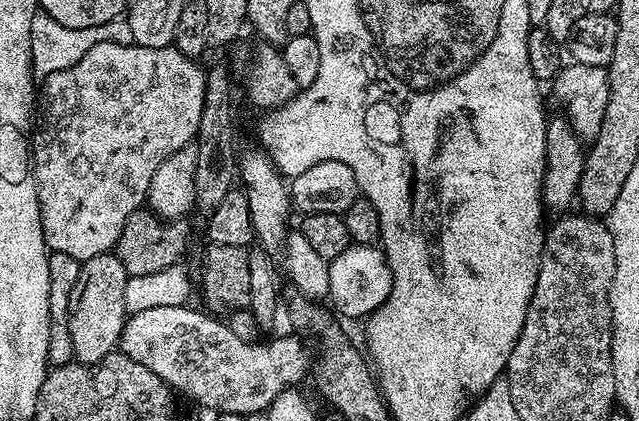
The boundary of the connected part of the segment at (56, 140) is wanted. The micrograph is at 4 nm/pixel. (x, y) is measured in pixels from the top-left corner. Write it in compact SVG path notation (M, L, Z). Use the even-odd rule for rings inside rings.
M100 42L71 68L43 79L35 102L31 173L37 183L41 227L50 251L67 252L83 263L116 247L125 221L146 205L151 178L159 164L197 137L205 100L205 70L201 64L183 56L174 45L147 48Z

